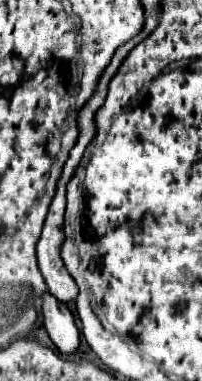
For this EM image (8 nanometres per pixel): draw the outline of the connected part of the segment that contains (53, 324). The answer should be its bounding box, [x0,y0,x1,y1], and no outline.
[41,292,79,354]

